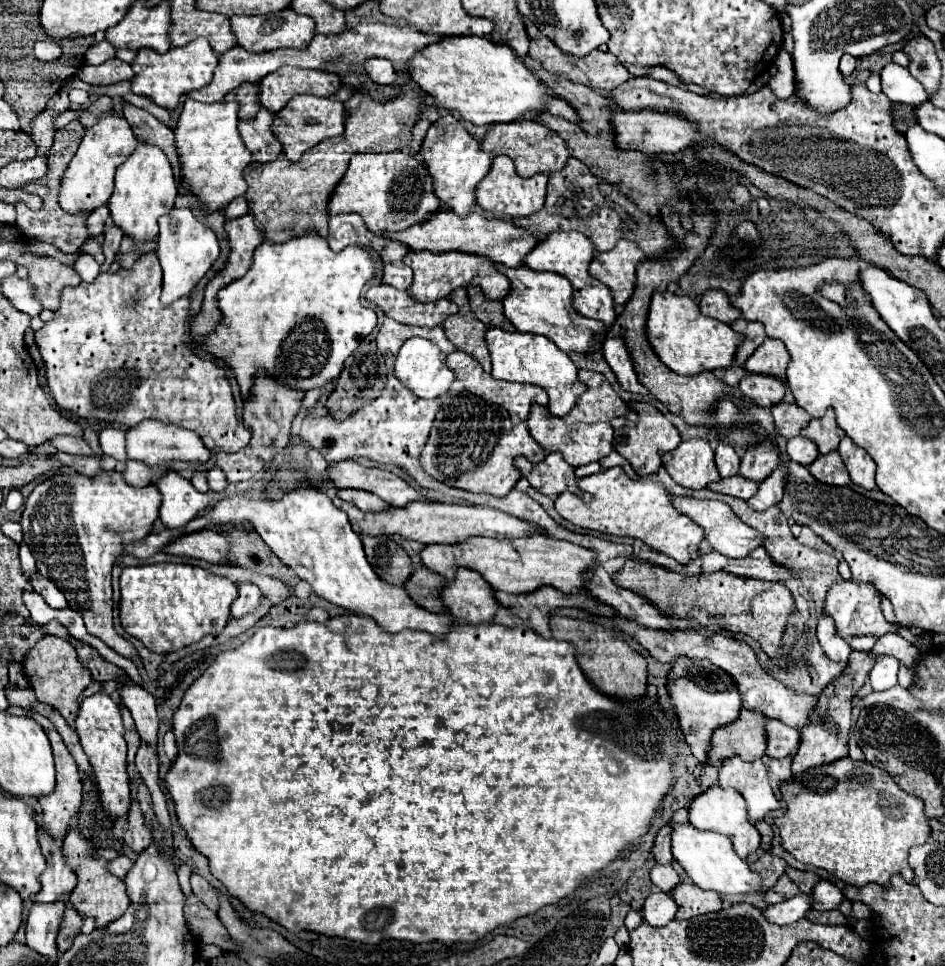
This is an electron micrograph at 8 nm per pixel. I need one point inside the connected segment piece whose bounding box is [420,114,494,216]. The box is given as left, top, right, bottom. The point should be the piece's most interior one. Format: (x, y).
(455, 158)

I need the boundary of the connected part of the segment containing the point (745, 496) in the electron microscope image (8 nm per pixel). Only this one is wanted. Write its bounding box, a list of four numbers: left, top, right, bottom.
[708,474,758,500]

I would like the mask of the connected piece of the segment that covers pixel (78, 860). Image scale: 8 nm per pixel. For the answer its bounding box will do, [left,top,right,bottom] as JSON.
[62,826,130,928]

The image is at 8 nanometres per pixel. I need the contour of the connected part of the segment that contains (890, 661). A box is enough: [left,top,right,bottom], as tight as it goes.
[870,656,900,690]

